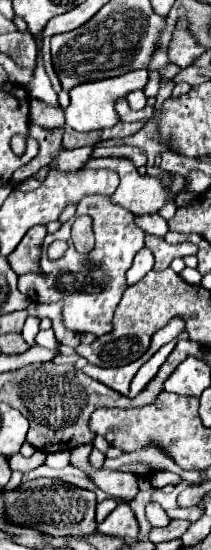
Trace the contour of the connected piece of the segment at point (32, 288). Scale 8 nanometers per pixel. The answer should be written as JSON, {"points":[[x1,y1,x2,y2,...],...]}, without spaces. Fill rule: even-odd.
{"points":[[92,194,84,196,78,202,76,216,90,216,94,224,94,236,96,246,90,254,78,254,72,240,70,240,70,226,72,220,64,222,62,228,54,234,48,234,44,240,44,252,40,260,40,274,26,274,18,278,18,288,22,294,26,294,32,302,38,304,50,304,50,302,64,302,64,324,72,332,92,332,94,336,108,334,112,330,112,316,116,306,120,304,120,298,126,284,126,270,132,266,132,260,140,248,144,248,144,236,146,232,134,224,134,214,124,210,122,206,114,204,110,196,104,194],[54,240,66,240,68,250,62,258,50,260,46,256,46,248]]}

